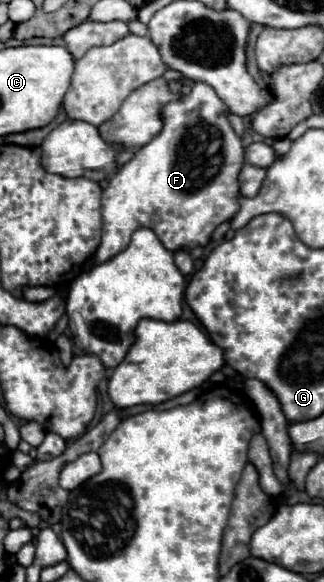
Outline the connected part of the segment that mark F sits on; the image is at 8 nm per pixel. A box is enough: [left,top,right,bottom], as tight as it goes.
[94,83,244,263]

